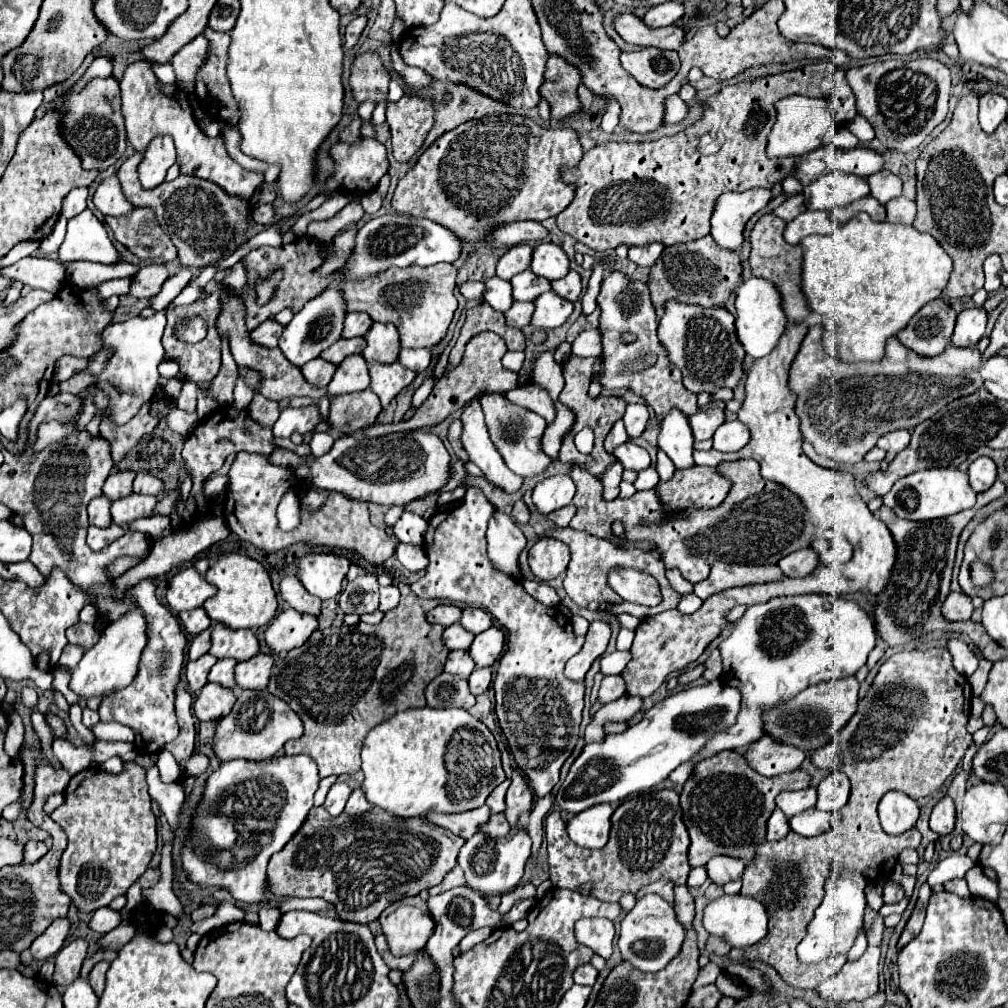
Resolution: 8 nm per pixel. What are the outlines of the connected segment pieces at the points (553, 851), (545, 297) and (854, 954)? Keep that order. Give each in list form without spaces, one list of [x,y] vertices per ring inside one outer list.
[[[659,790],[659,792],[645,792],[635,794],[627,798],[611,816],[611,836],[609,842],[601,850],[585,850],[577,846],[567,836],[567,824],[561,820],[559,812],[549,812],[545,822],[545,840],[547,840],[547,852],[549,852],[549,878],[555,888],[569,888],[577,890],[583,884],[591,884],[591,896],[603,902],[619,902],[625,894],[637,894],[641,888],[645,888],[651,882],[657,882],[661,878],[667,878],[675,884],[687,884],[691,866],[687,860],[689,850],[689,836],[687,828],[681,820],[681,808],[679,808],[679,794],[675,790]]]
[[[545,292],[535,300],[535,314],[531,324],[541,330],[559,328],[573,312],[573,302],[563,300],[555,292]]]
[[[861,934],[857,940],[855,940],[855,944],[853,944],[853,948],[849,950],[849,954],[847,954],[847,960],[851,960],[851,962],[855,962],[863,952],[865,952],[865,948],[867,948],[867,938],[865,938],[865,934]]]

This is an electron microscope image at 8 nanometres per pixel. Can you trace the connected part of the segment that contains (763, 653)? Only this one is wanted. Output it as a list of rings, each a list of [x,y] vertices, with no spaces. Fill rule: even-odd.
[[[803,594],[771,598],[765,604],[749,606],[731,636],[719,646],[723,654],[721,680],[741,688],[743,694],[741,716],[733,728],[717,734],[709,742],[709,748],[703,748],[695,760],[677,768],[669,780],[683,786],[693,764],[699,760],[709,758],[725,748],[749,746],[765,736],[763,710],[783,706],[793,696],[819,682],[853,676],[861,666],[865,666],[869,652],[875,648],[875,640],[877,634],[873,630],[871,616],[859,604],[845,598]]]

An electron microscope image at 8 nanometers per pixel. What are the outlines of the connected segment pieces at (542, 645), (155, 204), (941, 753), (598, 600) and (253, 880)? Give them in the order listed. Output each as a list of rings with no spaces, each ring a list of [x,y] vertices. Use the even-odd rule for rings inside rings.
[[[471,486],[461,506],[449,512],[437,512],[429,520],[429,528],[425,532],[425,542],[423,542],[429,564],[425,568],[425,576],[419,578],[415,584],[411,584],[411,590],[419,598],[439,598],[439,600],[479,606],[485,612],[489,612],[507,630],[509,634],[507,650],[501,654],[499,666],[495,666],[495,680],[493,680],[495,700],[497,700],[495,712],[499,718],[499,726],[503,734],[507,736],[507,742],[509,742],[509,748],[511,748],[511,754],[517,766],[527,776],[529,786],[535,792],[535,796],[543,798],[559,782],[559,770],[577,744],[585,686],[583,682],[571,684],[571,680],[565,678],[563,670],[565,670],[565,662],[581,650],[583,638],[575,636],[571,620],[559,608],[543,606],[539,600],[527,594],[527,590],[523,588],[519,580],[501,576],[501,572],[493,570],[487,558],[485,532],[487,532],[487,522],[491,520],[495,510],[497,508],[485,498],[481,488]]]
[[[135,152],[121,164],[121,168],[117,172],[117,178],[121,182],[121,190],[123,190],[125,198],[133,206],[151,208],[155,212],[161,228],[177,246],[181,266],[199,270],[201,266],[217,264],[223,258],[227,244],[237,234],[245,234],[247,228],[253,224],[249,202],[241,196],[229,196],[221,186],[217,186],[209,180],[203,180],[197,176],[187,176],[187,174],[175,178],[173,182],[163,182],[153,190],[145,190],[137,178],[137,168],[142,158],[141,153]],[[209,224],[213,226],[213,232],[205,234]],[[215,240],[219,240],[221,244],[213,244]]]
[[[945,648],[899,652],[881,664],[873,686],[859,702],[849,724],[837,732],[835,740],[817,748],[811,756],[819,768],[841,766],[841,772],[851,780],[851,796],[839,812],[839,826],[817,838],[789,832],[779,842],[765,842],[743,872],[741,894],[759,900],[769,916],[769,934],[739,952],[745,960],[761,960],[773,966],[787,984],[805,990],[817,988],[841,970],[847,962],[845,958],[805,966],[795,954],[815,908],[825,896],[825,884],[833,872],[853,870],[869,876],[871,882],[887,882],[901,850],[921,844],[921,834],[916,828],[897,836],[885,834],[877,818],[877,804],[889,790],[901,790],[919,800],[943,786],[973,742],[967,732],[969,710],[971,684],[955,670],[951,654]]]
[[[559,528],[555,532],[549,532],[549,536],[553,538],[559,538],[563,540],[569,548],[571,548],[571,564],[567,568],[567,576],[565,576],[565,592],[567,596],[579,606],[579,608],[589,608],[589,610],[607,610],[607,612],[613,612],[613,614],[621,614],[621,612],[627,612],[639,620],[643,618],[649,618],[649,616],[655,616],[659,612],[665,612],[665,610],[671,610],[679,604],[679,594],[669,586],[667,578],[665,578],[665,566],[661,564],[661,560],[651,554],[651,552],[641,552],[637,548],[629,550],[629,548],[617,548],[615,544],[607,542],[607,540],[601,540],[601,538],[595,538],[595,536],[589,536],[585,532],[579,532],[579,530],[571,530],[571,528]],[[611,568],[635,568],[635,570],[641,570],[641,572],[647,572],[651,574],[657,582],[659,582],[659,588],[665,592],[665,600],[661,600],[659,606],[639,606],[639,604],[633,604],[633,602],[627,602],[623,600],[615,590],[609,588],[607,584],[607,578],[609,578],[609,572]]]
[[[305,754],[223,762],[207,778],[203,800],[193,818],[191,838],[183,846],[183,868],[187,876],[201,886],[227,888],[239,904],[261,902],[259,926],[275,930],[281,912],[271,908],[263,896],[267,862],[305,822],[305,816],[313,808],[313,794],[319,780],[317,764]]]

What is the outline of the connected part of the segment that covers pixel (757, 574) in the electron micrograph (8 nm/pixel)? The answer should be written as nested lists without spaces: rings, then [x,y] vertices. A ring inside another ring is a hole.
[[[717,562],[713,564],[707,580],[693,584],[693,592],[701,600],[705,600],[713,594],[719,594],[735,586],[767,584],[767,582],[777,582],[781,578],[783,578],[783,572],[779,570],[779,566],[743,566],[743,564]]]

